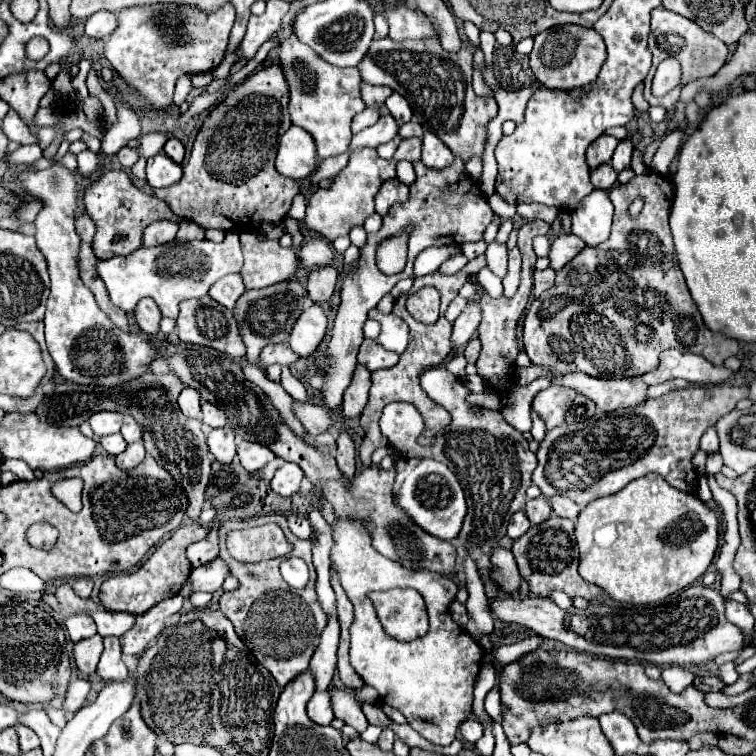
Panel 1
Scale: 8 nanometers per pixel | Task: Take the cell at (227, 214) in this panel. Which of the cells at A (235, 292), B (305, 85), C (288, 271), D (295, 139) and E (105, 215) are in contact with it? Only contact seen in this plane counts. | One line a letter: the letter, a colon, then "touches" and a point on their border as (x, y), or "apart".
A: apart
B: touches (288, 92)
C: touches (248, 230)
D: touches (275, 158)
E: touches (169, 206)

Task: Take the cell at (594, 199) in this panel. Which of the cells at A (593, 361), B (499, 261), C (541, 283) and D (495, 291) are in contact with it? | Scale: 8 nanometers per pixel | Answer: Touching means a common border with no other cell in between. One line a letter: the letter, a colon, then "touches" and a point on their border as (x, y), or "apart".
A: touches (610, 225)
B: apart
C: apart
D: apart

